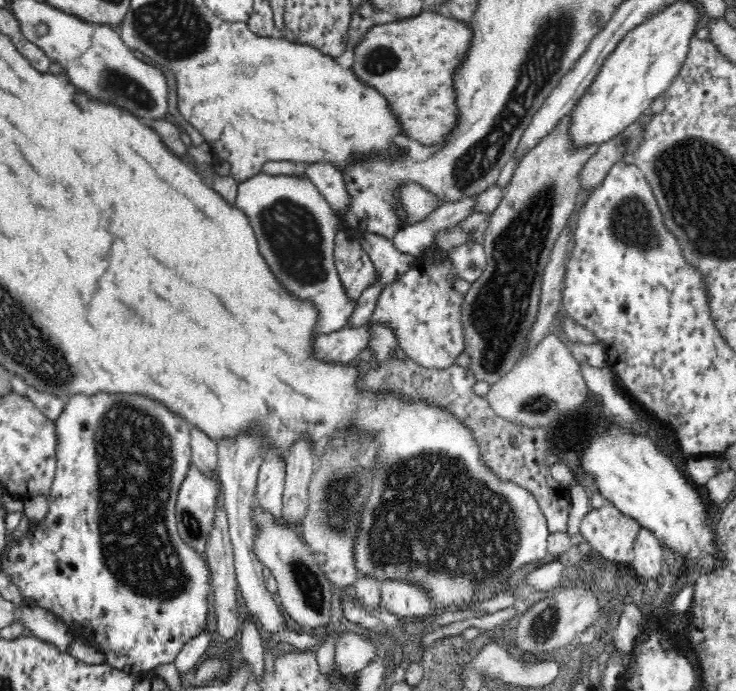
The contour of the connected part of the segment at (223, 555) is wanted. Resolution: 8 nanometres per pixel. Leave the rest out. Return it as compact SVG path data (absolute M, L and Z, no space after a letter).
M218 497L216 520L213 524L209 543L206 546L206 558L208 570L210 573L211 590L214 591L214 616L216 616L216 632L224 638L224 640L232 640L241 632L243 624L240 623L239 605L236 600L237 576L234 566L233 545L228 530L228 521L226 513L222 506L223 497Z

